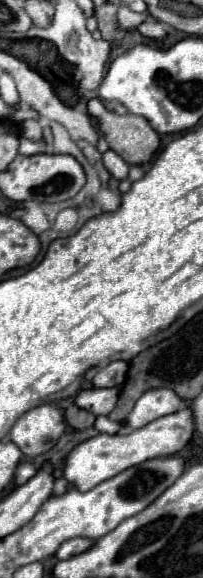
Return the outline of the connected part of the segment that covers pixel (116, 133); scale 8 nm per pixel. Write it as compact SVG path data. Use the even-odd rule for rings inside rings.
M101 100L89 102L89 114L99 118L109 148L115 150L131 166L147 164L153 158L155 150L161 146L159 134L155 134L143 116L117 116L105 108Z

